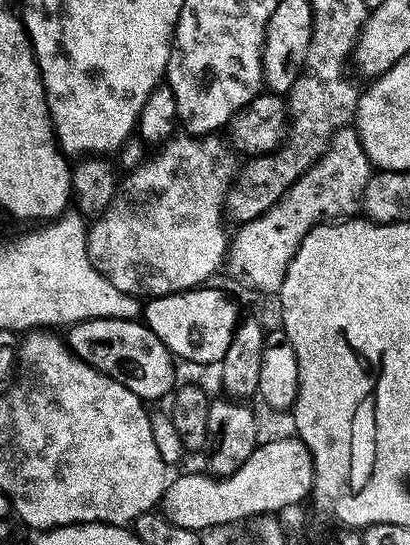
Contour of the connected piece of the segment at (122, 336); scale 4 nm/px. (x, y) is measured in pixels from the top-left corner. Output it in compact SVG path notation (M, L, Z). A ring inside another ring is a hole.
M100 319L78 323L67 331L66 341L72 353L83 362L130 388L130 392L144 399L145 403L153 404L177 389L177 359L143 321Z

